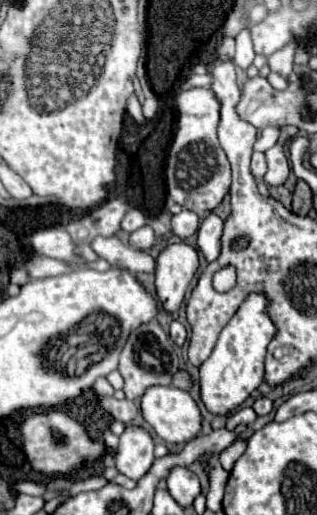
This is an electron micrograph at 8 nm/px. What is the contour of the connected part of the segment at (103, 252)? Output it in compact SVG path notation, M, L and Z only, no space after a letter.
M97 236L91 242L91 248L95 250L95 254L99 258L105 258L111 266L125 268L133 274L143 274L143 272L155 270L155 262L153 262L151 254L127 248L127 244L123 244L117 236L107 236L107 238Z

